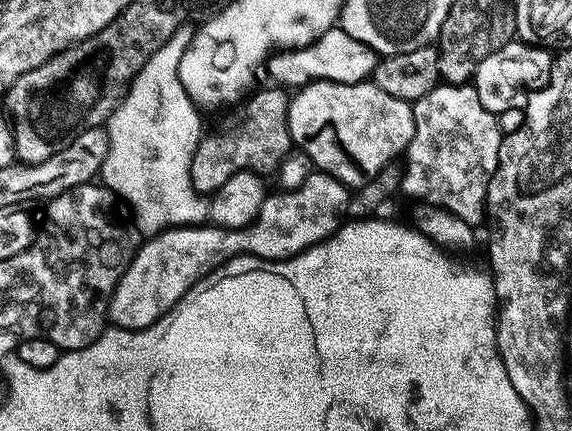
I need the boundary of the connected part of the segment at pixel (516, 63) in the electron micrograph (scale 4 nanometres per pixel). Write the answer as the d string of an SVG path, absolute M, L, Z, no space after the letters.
M515 40L504 44L492 56L484 56L476 68L472 85L476 96L480 96L480 104L488 108L488 112L502 116L505 110L521 103L531 92L543 90L550 83L550 73L554 67L555 55L545 46L529 46L527 42Z

